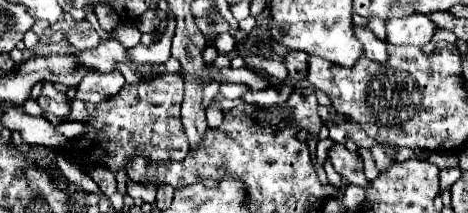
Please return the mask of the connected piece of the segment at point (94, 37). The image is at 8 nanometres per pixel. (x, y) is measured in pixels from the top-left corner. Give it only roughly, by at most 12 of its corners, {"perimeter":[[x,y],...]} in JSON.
{"perimeter":[[86,19],[76,21],[64,35],[68,45],[82,53],[100,43]]}

